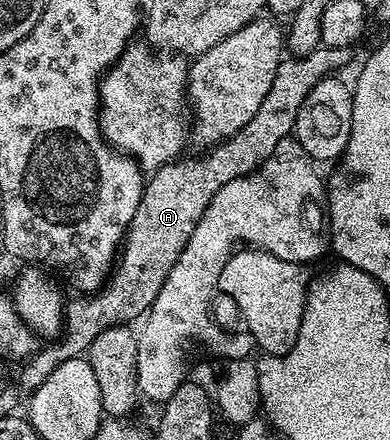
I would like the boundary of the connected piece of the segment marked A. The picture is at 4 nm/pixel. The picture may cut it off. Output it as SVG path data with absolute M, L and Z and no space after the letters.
M321 45L310 54L283 57L280 68L276 68L276 80L272 80L272 88L268 88L268 96L264 96L264 104L260 104L256 116L252 116L240 132L209 147L203 158L183 157L166 162L149 175L142 187L140 208L136 208L136 216L132 216L132 224L126 230L106 285L97 293L74 296L65 303L61 333L47 341L33 358L21 363L19 370L22 371L18 374L20 389L36 391L64 361L83 357L100 332L113 326L137 323L149 311L172 272L172 264L176 264L196 224L200 224L200 216L204 216L204 208L208 208L212 196L216 196L228 180L250 174L274 155L276 144L293 135L300 104L304 104L308 92L312 92L320 80L338 72L334 70L348 65L350 54L349 49Z

